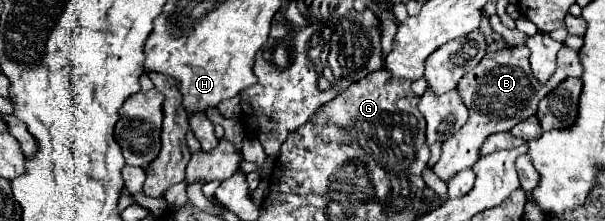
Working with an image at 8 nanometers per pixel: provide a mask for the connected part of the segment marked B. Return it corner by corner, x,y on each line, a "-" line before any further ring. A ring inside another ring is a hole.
504,47
494,53
486,53
484,59
460,79
458,91
470,111
470,117
466,125
462,125
462,129
442,145
442,157
434,165
434,173
442,181
448,181
462,169
470,169
478,161
480,147
488,135
510,131
516,123
532,117
542,97
546,97
552,89
556,89
566,77
582,77
580,51
562,47
558,51
558,71
546,85
540,85
538,79
532,79
529,57
528,47

